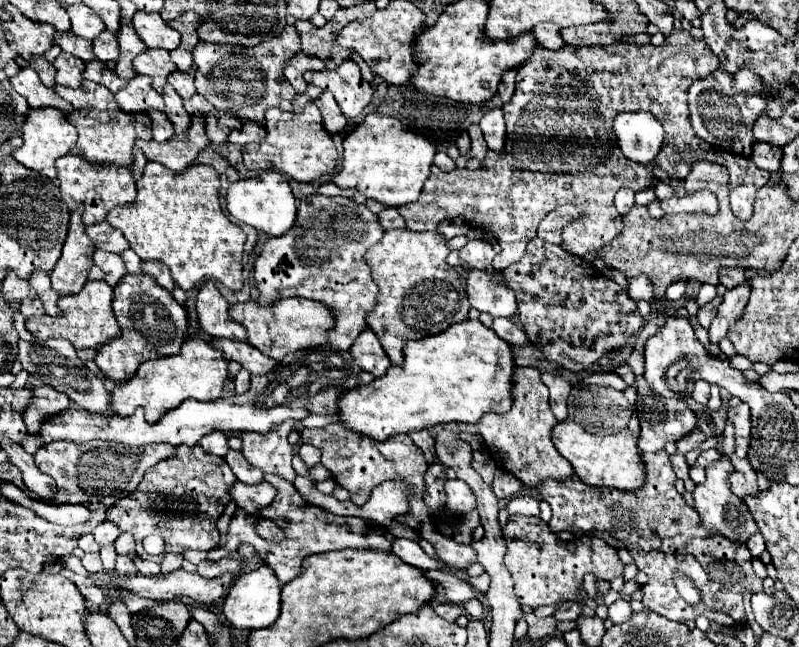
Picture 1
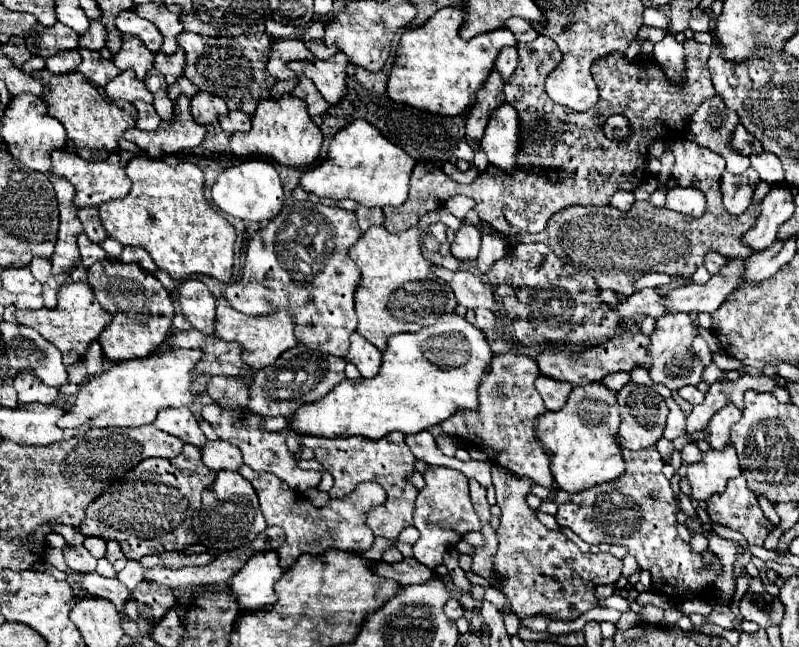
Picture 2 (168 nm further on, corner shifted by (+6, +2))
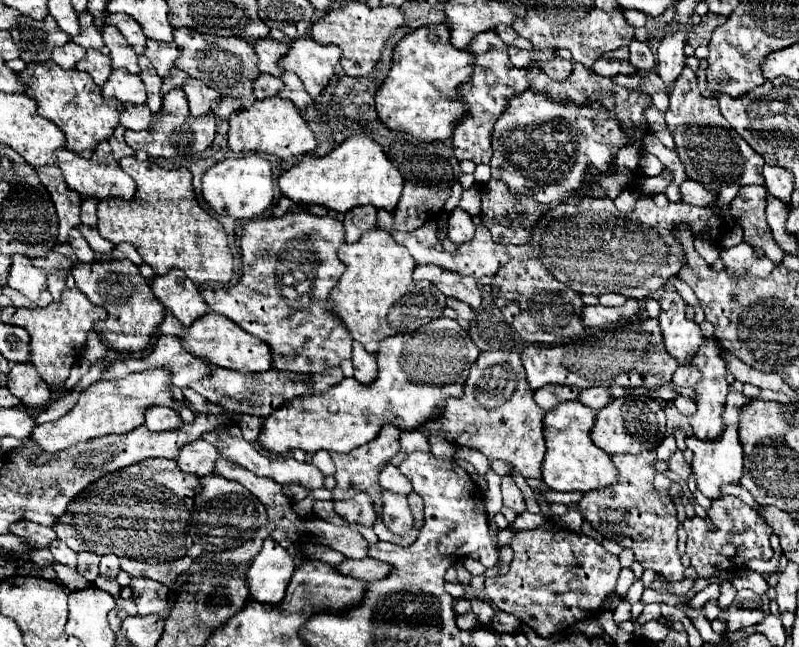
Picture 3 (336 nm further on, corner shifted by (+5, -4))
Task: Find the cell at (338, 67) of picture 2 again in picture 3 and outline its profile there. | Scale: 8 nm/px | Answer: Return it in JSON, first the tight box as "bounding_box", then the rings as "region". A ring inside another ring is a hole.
{"bounding_box":[280,37,341,97],"region":[[[302,37],[290,43],[290,49],[280,57],[282,69],[294,71],[312,97],[318,97],[334,75],[335,65],[340,63],[341,49],[336,45],[318,45],[310,37]]]}

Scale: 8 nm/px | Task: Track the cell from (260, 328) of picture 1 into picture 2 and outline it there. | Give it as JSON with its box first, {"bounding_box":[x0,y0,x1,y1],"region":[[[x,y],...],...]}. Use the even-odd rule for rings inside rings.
{"bounding_box":[215,301,297,369],"region":[[[225,301],[217,303],[217,333],[215,333],[215,337],[241,343],[241,347],[245,349],[243,351],[245,363],[249,363],[255,369],[271,365],[283,351],[297,345],[295,327],[293,327],[293,319],[289,319],[289,311],[279,311],[277,315],[253,317],[253,315],[233,311],[233,307],[229,307]]]}

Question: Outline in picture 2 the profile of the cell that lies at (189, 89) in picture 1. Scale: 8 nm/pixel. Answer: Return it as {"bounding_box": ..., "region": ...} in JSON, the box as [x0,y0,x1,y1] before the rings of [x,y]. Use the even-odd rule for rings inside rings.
{"bounding_box":[155,48,185,85],"region":[[[179,48],[175,55],[163,55],[161,51],[155,55],[155,67],[157,71],[161,71],[167,79],[167,85],[173,85],[185,69],[185,53]]]}

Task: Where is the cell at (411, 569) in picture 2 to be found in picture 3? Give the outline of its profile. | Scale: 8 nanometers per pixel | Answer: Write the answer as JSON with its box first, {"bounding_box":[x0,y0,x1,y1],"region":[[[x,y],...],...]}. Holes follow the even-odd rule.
{"bounding_box":[336,557,390,581],"region":[[[370,557],[344,559],[336,569],[338,569],[338,573],[360,579],[360,581],[378,581],[390,573],[390,565],[384,565],[382,561],[376,561]]]}

